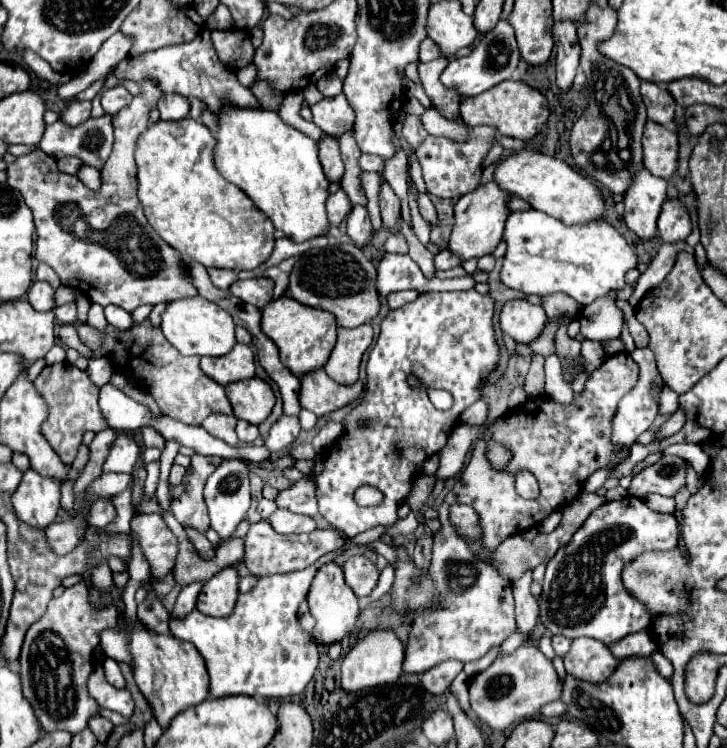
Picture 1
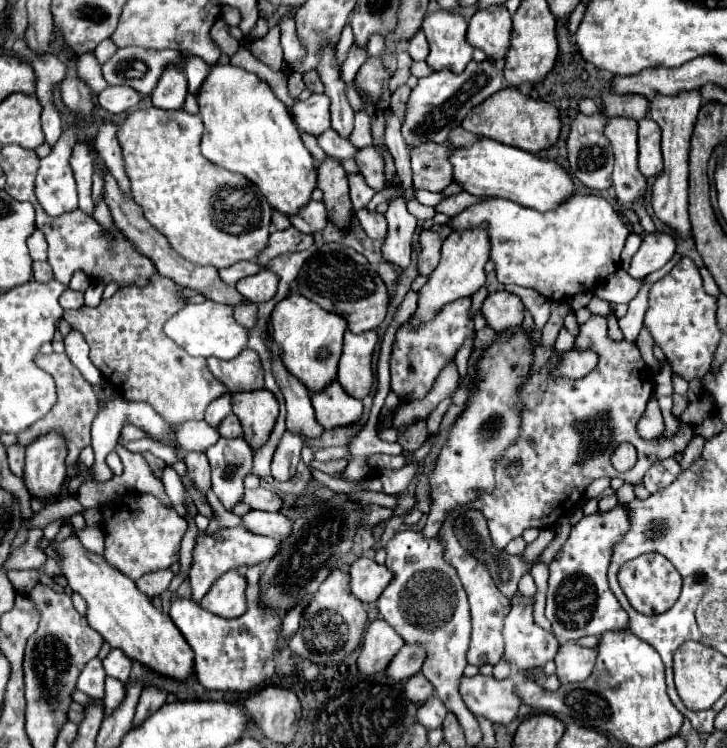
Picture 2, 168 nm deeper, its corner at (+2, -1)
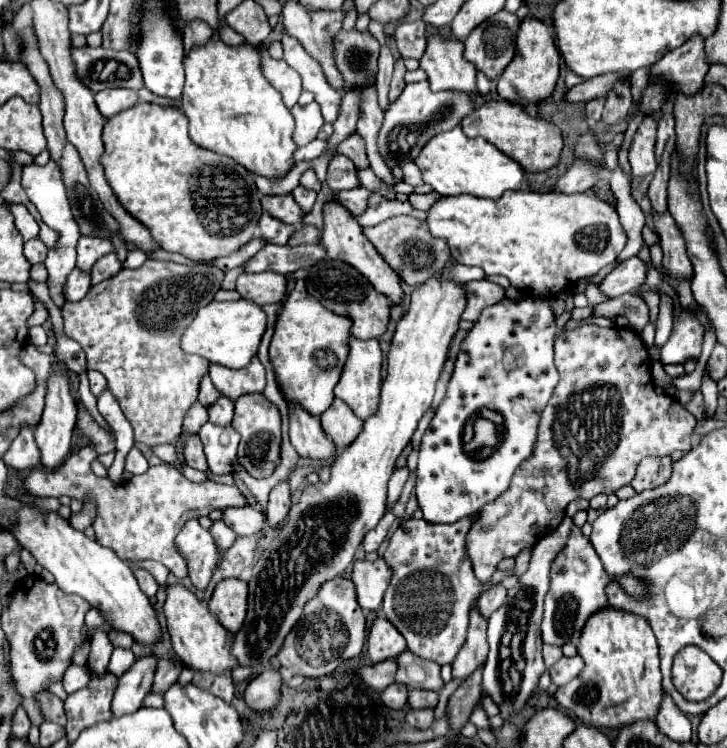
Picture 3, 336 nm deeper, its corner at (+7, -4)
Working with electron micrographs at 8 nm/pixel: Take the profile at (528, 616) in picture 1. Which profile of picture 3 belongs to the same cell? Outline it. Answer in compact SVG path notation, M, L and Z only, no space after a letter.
M477 704L477 706L473 708L473 712L471 712L471 722L475 724L475 728L477 728L477 730L491 730L489 716L487 716L487 712L483 710L483 706L481 706L481 704Z

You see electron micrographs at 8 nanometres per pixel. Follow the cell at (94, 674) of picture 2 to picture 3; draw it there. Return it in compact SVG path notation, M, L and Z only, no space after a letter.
M69 666L67 672L65 672L65 692L67 694L73 694L77 692L79 688L85 688L91 680L91 674L89 674L89 668L85 666Z

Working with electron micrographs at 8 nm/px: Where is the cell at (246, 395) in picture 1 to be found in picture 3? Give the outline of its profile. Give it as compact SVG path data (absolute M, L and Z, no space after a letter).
M263 394L241 396L235 400L233 428L241 434L241 442L239 442L241 466L255 478L269 476L269 472L273 472L273 468L277 466L279 446L281 446L281 416L277 412L277 406L265 400Z

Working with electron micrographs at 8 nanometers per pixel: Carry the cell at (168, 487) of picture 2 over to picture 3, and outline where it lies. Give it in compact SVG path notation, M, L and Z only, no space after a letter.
M195 518L187 520L183 530L175 538L177 552L185 558L189 568L189 578L197 590L203 590L209 586L213 572L221 566L223 554L219 552L215 540L211 534L199 526Z

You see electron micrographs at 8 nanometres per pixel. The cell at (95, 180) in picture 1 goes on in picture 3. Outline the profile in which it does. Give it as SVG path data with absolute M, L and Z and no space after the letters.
M115 252L105 254L91 268L91 286L95 286L95 284L99 284L99 282L103 282L103 280L107 280L111 276L115 276L119 270L121 270L121 262L119 262L117 254Z

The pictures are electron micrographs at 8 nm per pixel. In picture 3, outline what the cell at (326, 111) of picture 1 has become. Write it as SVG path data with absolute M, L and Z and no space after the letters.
M311 102L307 106L293 106L291 114L295 118L295 132L293 132L293 142L299 146L309 144L311 140L317 138L317 132L321 130L321 126L325 124L319 104Z

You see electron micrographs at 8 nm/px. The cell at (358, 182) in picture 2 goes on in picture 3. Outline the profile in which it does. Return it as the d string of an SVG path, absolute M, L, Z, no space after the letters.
M335 154L331 164L329 164L327 184L331 190L351 190L351 188L361 186L353 162L341 154Z

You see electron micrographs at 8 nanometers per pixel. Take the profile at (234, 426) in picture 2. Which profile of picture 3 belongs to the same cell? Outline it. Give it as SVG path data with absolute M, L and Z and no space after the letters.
M221 398L207 412L209 412L209 420L213 424L217 424L217 426L229 426L231 418L233 418L233 402L229 398Z

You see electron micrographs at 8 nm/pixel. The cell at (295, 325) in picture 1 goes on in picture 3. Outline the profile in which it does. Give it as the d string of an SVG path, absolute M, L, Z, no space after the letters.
M297 280L293 290L283 302L283 310L275 324L269 356L275 368L275 376L283 386L285 398L299 402L313 416L321 416L333 402L333 388L339 382L343 364L349 354L351 320L329 312L317 300L305 292L305 282Z

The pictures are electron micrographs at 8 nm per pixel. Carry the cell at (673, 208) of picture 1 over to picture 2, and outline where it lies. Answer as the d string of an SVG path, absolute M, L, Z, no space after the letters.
M666 233L646 235L642 241L642 247L632 257L628 275L634 279L648 277L650 273L658 271L672 259L674 249L676 249L676 241L672 235L666 235Z

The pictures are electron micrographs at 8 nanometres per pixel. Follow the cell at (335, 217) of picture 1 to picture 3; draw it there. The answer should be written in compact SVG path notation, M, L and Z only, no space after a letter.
M291 194L285 196L261 196L263 208L273 218L279 218L285 224L301 224L305 218L305 212L299 208L299 204L293 200Z

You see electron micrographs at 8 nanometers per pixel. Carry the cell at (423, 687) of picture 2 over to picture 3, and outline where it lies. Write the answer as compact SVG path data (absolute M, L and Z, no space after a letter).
M391 684L381 692L381 700L393 710L403 708L407 704L407 698L409 698L409 688L405 684Z

